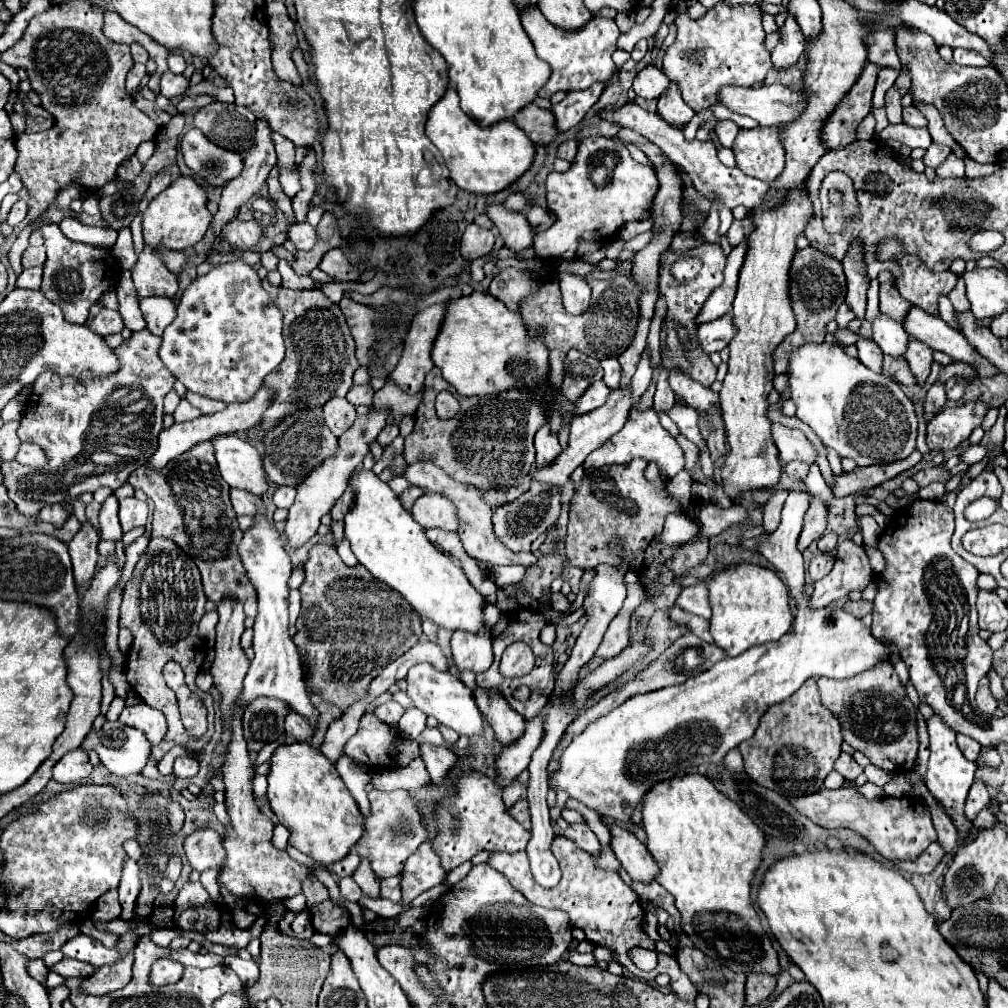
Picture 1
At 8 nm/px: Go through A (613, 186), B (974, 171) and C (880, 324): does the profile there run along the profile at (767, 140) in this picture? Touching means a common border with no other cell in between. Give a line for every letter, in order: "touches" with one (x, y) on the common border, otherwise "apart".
A: apart
B: apart
C: apart

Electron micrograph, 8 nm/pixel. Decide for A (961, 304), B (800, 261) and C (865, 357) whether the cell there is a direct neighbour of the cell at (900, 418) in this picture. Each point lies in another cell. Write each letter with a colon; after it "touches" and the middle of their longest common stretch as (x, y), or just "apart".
A: apart
B: touches (803, 344)
C: touches (868, 368)

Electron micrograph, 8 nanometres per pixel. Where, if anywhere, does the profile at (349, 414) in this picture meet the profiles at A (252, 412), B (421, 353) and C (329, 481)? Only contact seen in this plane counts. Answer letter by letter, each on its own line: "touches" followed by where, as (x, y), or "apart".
A: apart
B: apart
C: touches (348, 427)

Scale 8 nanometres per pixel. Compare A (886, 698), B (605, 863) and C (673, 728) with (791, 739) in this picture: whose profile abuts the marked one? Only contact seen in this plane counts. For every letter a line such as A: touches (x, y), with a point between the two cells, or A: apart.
A: touches (829, 710)
B: apart
C: touches (774, 705)

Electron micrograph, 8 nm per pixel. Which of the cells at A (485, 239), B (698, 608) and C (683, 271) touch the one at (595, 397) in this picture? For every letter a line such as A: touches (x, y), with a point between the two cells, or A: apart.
A: apart
B: apart
C: apart

